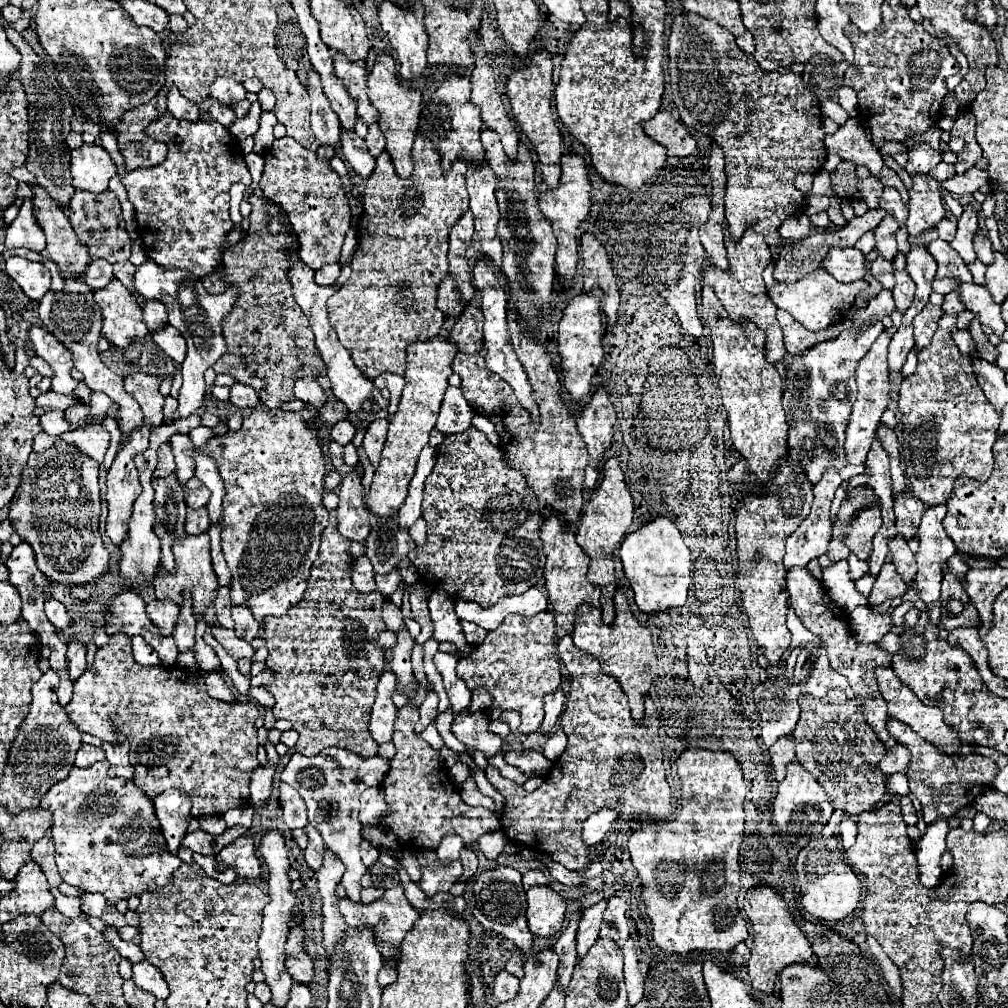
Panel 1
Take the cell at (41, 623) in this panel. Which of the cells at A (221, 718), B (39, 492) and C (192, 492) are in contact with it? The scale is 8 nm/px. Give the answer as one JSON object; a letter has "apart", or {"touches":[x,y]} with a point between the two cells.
{"A":{"touches":[71,694]},"B":{"touches":[35,560]},"C":"apart"}

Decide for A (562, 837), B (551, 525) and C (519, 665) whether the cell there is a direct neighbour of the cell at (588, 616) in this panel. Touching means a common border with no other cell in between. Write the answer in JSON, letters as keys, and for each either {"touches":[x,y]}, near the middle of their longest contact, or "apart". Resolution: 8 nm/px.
{"A":{"touches":[604,671]},"B":{"touches":[577,610]},"C":"apart"}

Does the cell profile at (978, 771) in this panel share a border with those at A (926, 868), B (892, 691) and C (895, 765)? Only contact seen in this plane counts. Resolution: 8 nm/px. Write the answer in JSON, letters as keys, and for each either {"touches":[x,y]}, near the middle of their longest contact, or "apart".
{"A":{"touches":[936,821]},"B":{"touches":[914,731]},"C":{"touches":[908,752]}}

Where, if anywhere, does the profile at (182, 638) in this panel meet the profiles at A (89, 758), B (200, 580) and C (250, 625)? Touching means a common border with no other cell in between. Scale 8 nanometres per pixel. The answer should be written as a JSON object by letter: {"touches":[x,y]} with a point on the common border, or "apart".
{"A":"apart","B":{"touches":[190,599]},"C":"apart"}

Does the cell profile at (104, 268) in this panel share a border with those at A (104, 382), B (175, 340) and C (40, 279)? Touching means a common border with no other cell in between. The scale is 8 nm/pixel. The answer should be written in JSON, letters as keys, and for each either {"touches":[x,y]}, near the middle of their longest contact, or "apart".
{"A":{"touches":[88,284]},"B":"apart","C":"apart"}

